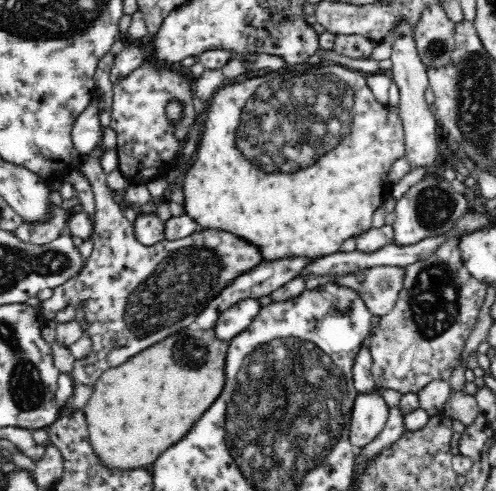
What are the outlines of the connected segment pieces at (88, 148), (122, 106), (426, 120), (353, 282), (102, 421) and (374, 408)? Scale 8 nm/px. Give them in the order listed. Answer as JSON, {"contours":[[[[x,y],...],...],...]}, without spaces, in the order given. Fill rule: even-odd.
{"contours":[[[[95,100],[76,118],[71,137],[76,150],[82,155],[94,155],[102,142],[102,125],[98,119],[98,104]]],[[[147,58],[140,67],[113,85],[113,103],[109,126],[116,131],[118,167],[129,185],[146,185],[150,180],[165,177],[170,170],[178,165],[177,159],[180,158],[180,154],[188,142],[190,128],[196,118],[196,110],[192,103],[193,90],[194,81],[185,78],[178,67],[156,63],[152,58]],[[172,99],[180,101],[184,107],[182,120],[178,124],[171,122],[166,116],[166,104]]],[[[400,20],[394,25],[396,28],[386,36],[386,41],[392,45],[391,60],[393,65],[389,75],[399,89],[398,111],[405,134],[405,157],[408,159],[411,168],[430,167],[436,162],[440,138],[436,134],[437,117],[433,113],[432,106],[428,105],[424,99],[424,92],[429,86],[427,68],[418,54],[413,37],[413,28],[407,23],[407,20]]],[[[380,266],[338,276],[334,284],[354,290],[377,320],[392,311],[403,288],[404,267]]],[[[191,326],[168,335],[120,366],[104,371],[83,408],[88,438],[100,463],[120,470],[144,468],[166,448],[182,440],[192,424],[214,404],[226,384],[224,366],[229,344],[230,341],[218,339],[213,329],[202,330]]],[[[380,390],[357,395],[346,432],[356,450],[364,448],[379,435],[387,423],[390,409]]]]}

